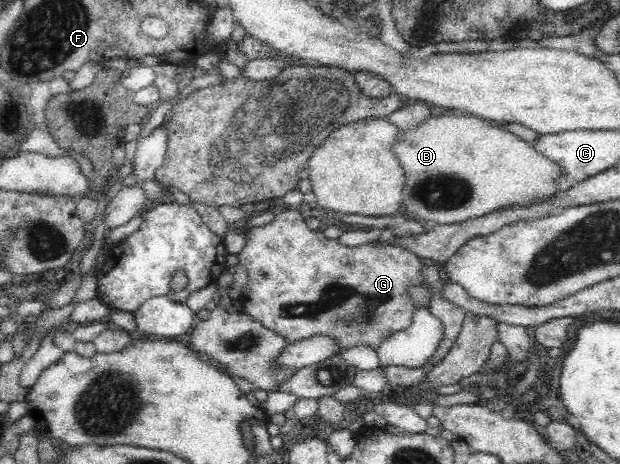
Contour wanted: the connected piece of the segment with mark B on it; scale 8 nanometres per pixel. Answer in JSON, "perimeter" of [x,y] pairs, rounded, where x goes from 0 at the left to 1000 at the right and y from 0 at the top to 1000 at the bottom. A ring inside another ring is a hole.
{"perimeter":[[[735,244],[695,252],[671,278],[647,282],[632,321],[655,375],[648,409],[653,455],[663,468],[679,470],[697,483],[740,481],[818,444],[868,440],[911,405],[908,394],[913,384],[905,375],[906,358],[869,330],[856,308],[815,278],[802,276],[795,263],[761,248]]]}

